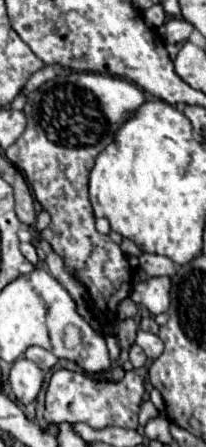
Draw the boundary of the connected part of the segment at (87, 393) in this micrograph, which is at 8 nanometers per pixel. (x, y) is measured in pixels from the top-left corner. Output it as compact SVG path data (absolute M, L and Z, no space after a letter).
M57 369L49 381L47 399L45 399L45 421L47 423L75 423L83 421L93 429L105 427L125 427L137 429L137 415L145 395L141 377L135 371L127 371L121 381L107 381L91 377L83 371Z

